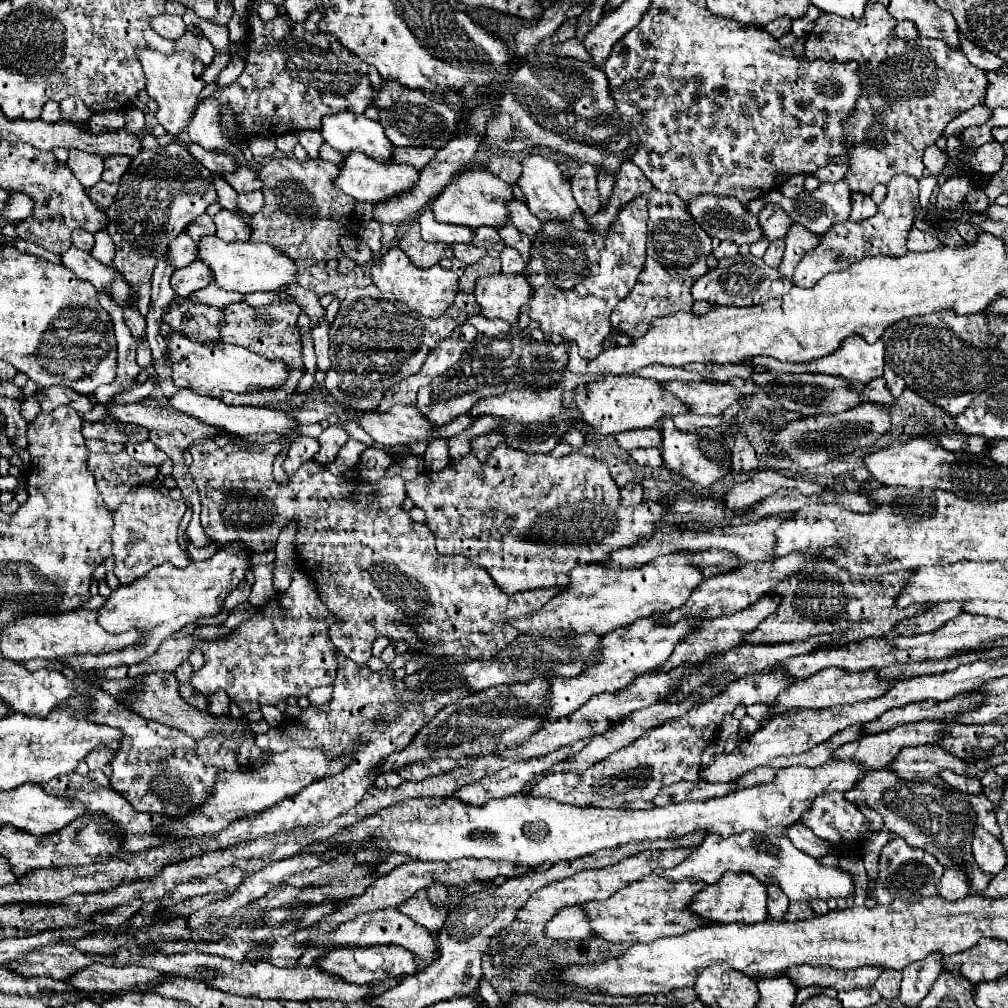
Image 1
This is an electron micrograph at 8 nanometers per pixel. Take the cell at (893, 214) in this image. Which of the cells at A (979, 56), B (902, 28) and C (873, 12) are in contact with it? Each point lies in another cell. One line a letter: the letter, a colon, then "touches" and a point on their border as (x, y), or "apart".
A: apart
B: apart
C: touches (903, 173)

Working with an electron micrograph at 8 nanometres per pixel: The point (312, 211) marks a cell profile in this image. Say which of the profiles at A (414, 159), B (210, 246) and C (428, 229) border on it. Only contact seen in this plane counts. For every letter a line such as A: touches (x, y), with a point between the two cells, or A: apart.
A: apart
B: touches (275, 248)
C: apart

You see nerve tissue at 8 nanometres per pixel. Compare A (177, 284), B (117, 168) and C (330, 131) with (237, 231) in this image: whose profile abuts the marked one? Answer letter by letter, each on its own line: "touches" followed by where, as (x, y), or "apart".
A: apart
B: apart
C: apart

